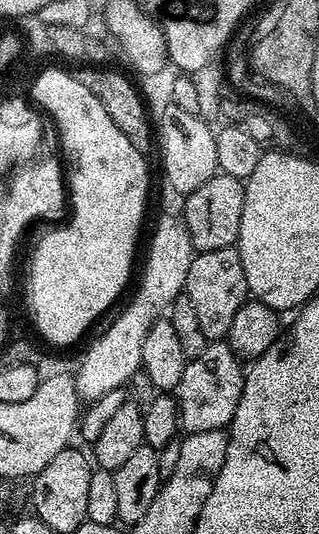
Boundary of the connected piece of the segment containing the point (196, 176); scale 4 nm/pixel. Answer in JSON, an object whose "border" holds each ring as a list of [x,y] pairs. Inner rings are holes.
{"border":[[[173,104],[161,109],[158,116],[160,123],[158,121],[155,123],[154,130],[158,135],[158,150],[160,146],[160,162],[164,165],[164,178],[180,193],[180,196],[186,196],[202,188],[202,184],[206,184],[206,180],[210,180],[218,172],[216,135],[212,126],[198,113],[191,114]]]}

